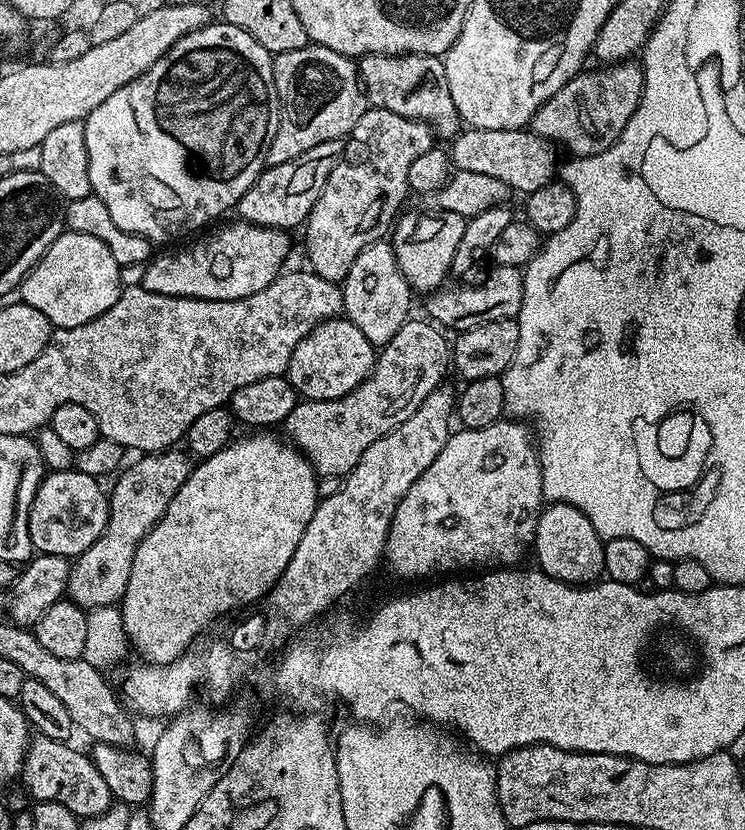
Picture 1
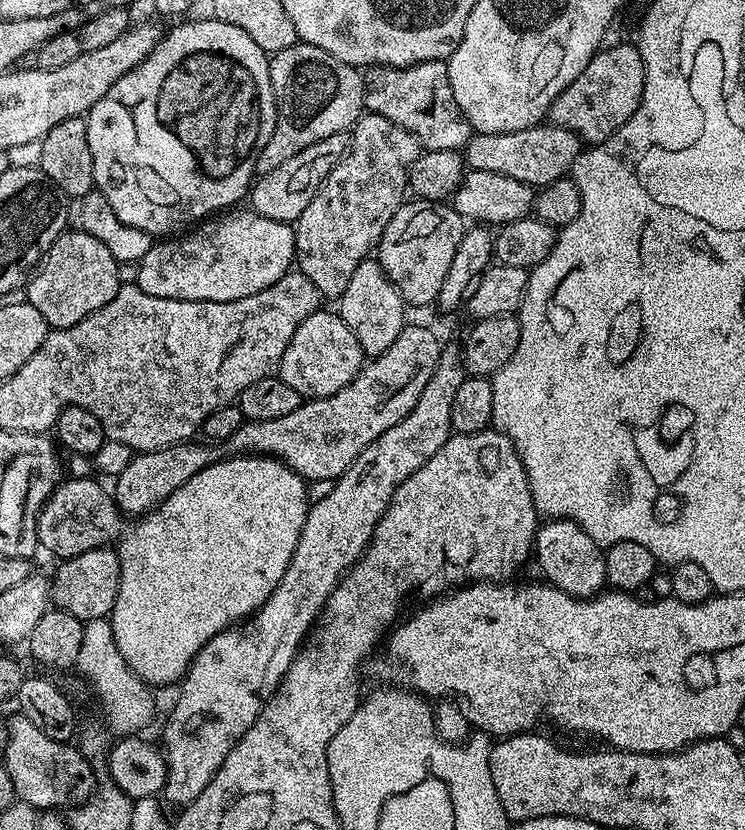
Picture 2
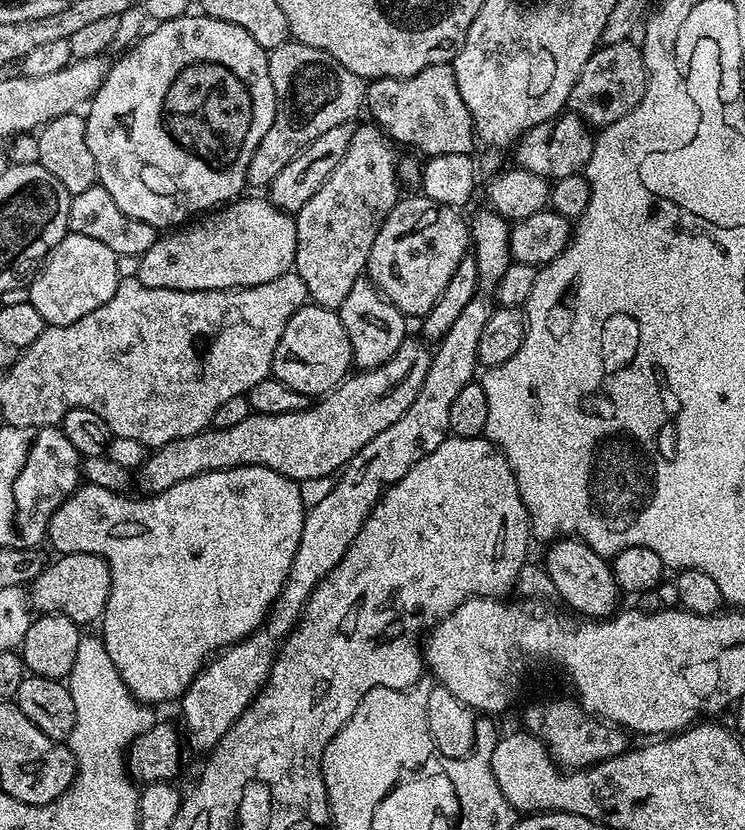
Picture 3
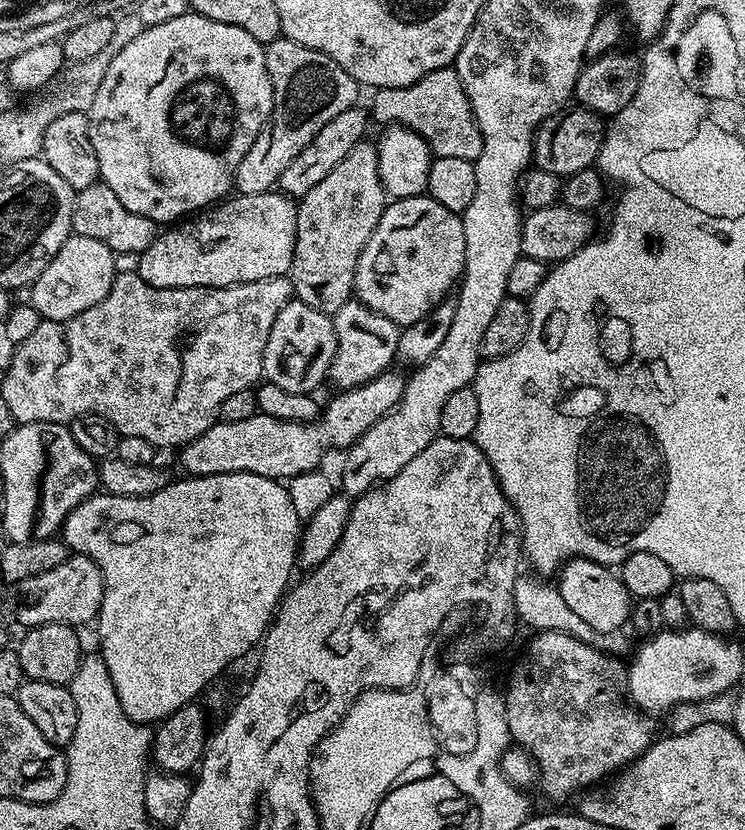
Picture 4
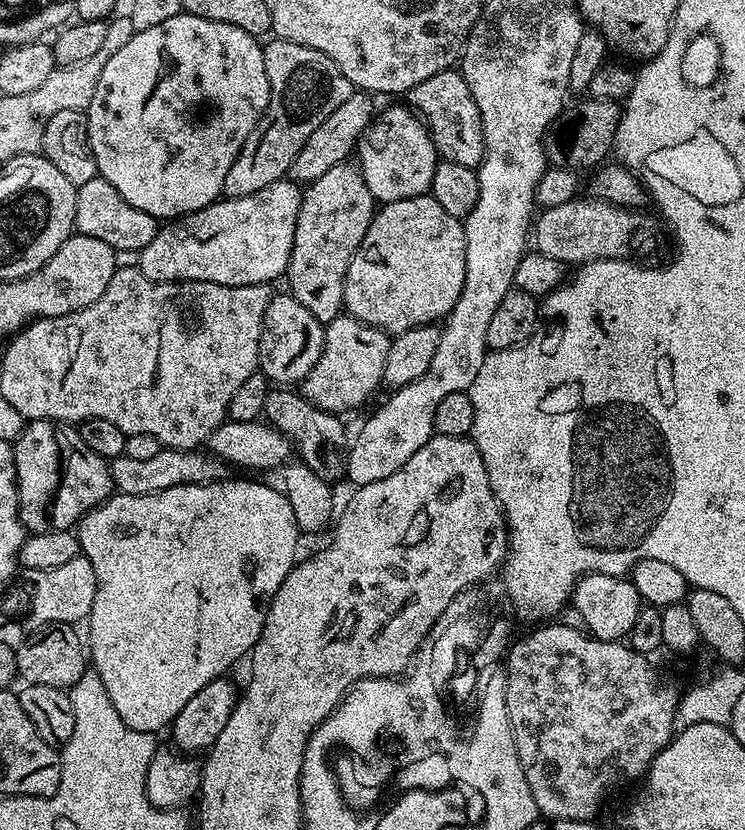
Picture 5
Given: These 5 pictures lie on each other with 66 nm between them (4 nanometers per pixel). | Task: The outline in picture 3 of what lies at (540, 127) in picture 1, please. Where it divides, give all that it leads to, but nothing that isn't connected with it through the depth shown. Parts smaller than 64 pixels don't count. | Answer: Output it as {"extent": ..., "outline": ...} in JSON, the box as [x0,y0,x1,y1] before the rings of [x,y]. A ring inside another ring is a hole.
{"extent":[567,41,647,128],"outline":[[[624,41],[601,45],[583,67],[578,82],[571,90],[567,107],[582,117],[585,123],[601,128],[613,124],[636,108],[644,97],[647,81],[643,49],[637,43]]]}

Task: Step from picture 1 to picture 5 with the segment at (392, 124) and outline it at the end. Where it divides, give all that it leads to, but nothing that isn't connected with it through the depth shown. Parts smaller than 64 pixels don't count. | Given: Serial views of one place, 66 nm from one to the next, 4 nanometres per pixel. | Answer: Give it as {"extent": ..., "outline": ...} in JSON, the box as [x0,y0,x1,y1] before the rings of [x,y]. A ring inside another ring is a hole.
{"extent":[286,162,377,325],"outline":[[[352,162],[330,166],[330,170],[322,174],[322,178],[312,181],[303,189],[298,222],[294,226],[294,246],[290,250],[286,288],[322,325],[329,324],[334,317],[341,315],[344,307],[344,279],[350,266],[350,258],[354,258],[362,238],[366,238],[366,230],[377,211],[377,200],[370,194],[359,167]]]}

